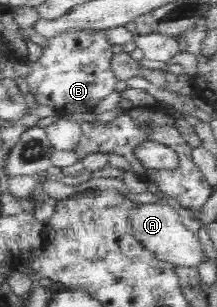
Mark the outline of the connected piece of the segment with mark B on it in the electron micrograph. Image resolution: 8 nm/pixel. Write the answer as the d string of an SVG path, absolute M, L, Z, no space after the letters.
M71 28L47 39L39 60L25 63L25 83L37 106L51 107L57 113L93 111L112 90L118 78L112 70L115 52L105 31L98 28Z

